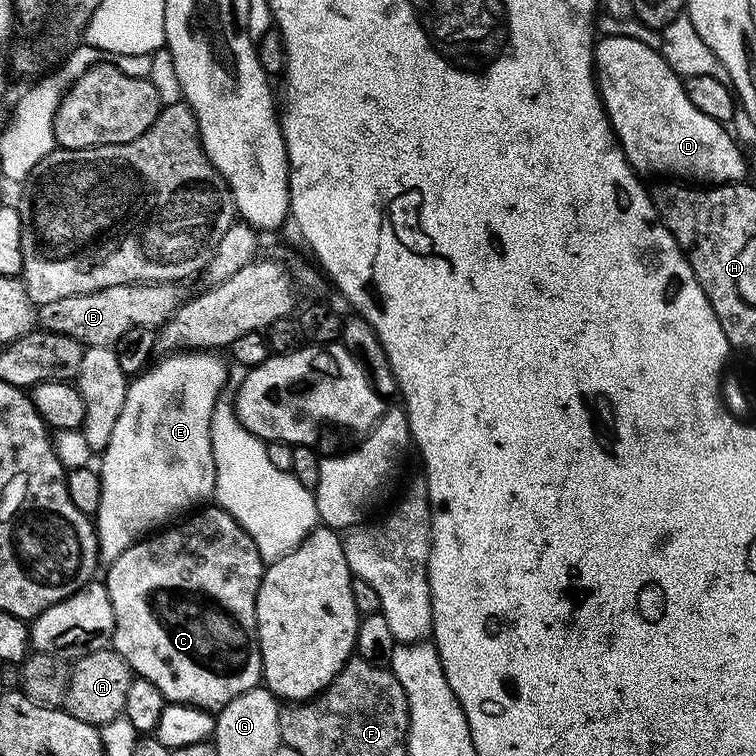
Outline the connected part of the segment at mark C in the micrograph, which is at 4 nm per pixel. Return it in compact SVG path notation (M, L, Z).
M204 506L193 511L187 518L131 544L117 560L107 565L106 583L110 594L110 606L114 606L114 634L111 647L115 648L118 654L122 654L122 658L126 658L126 662L132 667L136 676L146 678L146 682L154 682L154 686L162 690L165 701L173 704L189 704L205 710L224 708L234 698L238 698L238 694L257 687L262 680L260 643L256 637L256 599L265 567L263 558L258 554L258 546L254 546L254 538L250 538L250 534L242 530L239 522L225 508Z

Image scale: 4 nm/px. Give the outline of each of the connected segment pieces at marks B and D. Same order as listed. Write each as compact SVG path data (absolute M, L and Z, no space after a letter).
M176 282L123 284L90 294L70 294L70 298L58 298L55 302L39 305L38 324L45 332L66 334L87 347L107 348L115 345L116 340L134 326L159 329L180 311L186 299L186 293L180 288L183 287Z
M604 36L601 40L599 37L594 44L596 87L600 89L604 112L626 158L637 173L657 172L660 178L691 178L704 186L743 181L747 177L744 175L750 172L749 161L740 153L742 148L736 137L725 125L702 114L702 110L690 102L684 80L665 62L662 52L653 45L652 48L646 41L632 36Z

